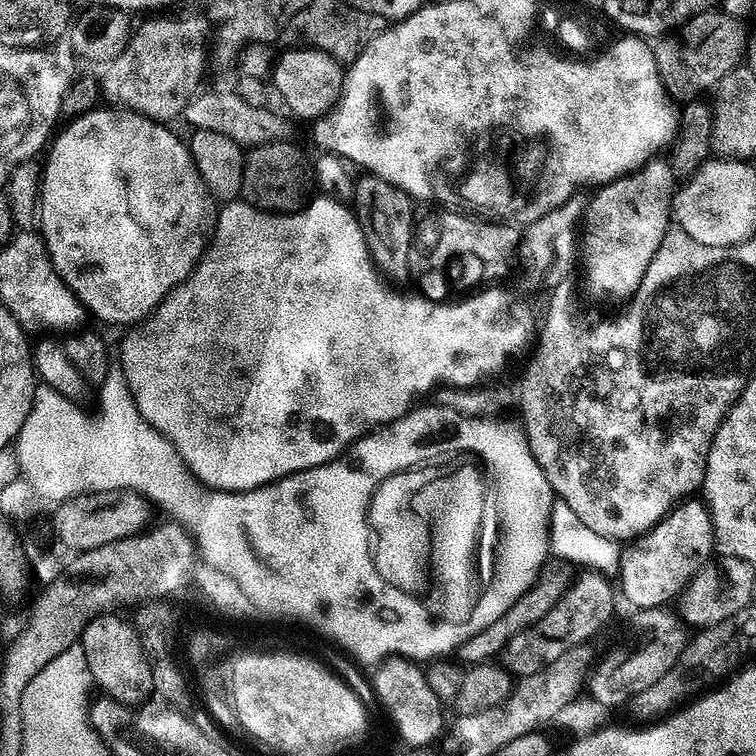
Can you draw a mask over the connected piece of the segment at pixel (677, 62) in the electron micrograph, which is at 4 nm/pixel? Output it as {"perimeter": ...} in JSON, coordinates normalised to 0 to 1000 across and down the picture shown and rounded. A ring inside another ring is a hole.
{"perimeter":[[[933,13],[915,21],[897,41],[874,49],[864,62],[866,86],[876,103],[880,122],[894,135],[909,135],[922,131],[931,119],[940,119],[951,112],[955,102],[978,89],[987,66],[987,42],[975,25],[960,19],[950,21],[944,13]]]}

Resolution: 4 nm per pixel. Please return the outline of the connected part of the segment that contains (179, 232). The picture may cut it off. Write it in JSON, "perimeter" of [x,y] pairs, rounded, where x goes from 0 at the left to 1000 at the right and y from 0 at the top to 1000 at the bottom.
{"perimeter":[[[128,140],[122,147],[91,157],[85,171],[81,168],[73,176],[66,194],[62,197],[63,213],[57,213],[53,229],[53,267],[50,271],[50,311],[58,320],[58,329],[71,357],[79,364],[82,373],[94,384],[102,397],[111,403],[118,414],[122,413],[138,429],[169,429],[179,431],[196,422],[206,406],[243,374],[265,348],[271,328],[275,327],[280,308],[286,304],[287,271],[279,257],[272,251],[267,235],[249,201],[249,192],[237,185],[226,175],[224,165],[193,156],[187,148],[172,148],[157,140]]]}

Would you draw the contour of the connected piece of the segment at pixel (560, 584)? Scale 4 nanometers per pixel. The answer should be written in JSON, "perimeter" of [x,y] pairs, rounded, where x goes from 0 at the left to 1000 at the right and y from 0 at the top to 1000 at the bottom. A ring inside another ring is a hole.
{"perimeter":[[[726,739],[714,753],[714,758],[709,761],[705,772],[690,786],[690,791],[685,791],[685,796],[680,796],[680,802],[675,802],[675,807],[669,807],[669,812],[664,812],[664,817],[659,817],[659,823],[648,823],[648,828],[643,828],[643,833],[632,833],[626,841],[616,844],[616,849],[606,853],[601,864],[602,872],[614,881],[655,874],[683,839],[690,839],[690,833],[706,828],[706,823],[722,817],[722,812],[728,812],[728,807],[733,807],[733,802],[738,802],[738,791],[743,791],[743,786],[749,786],[758,766],[758,747],[746,741]]]}

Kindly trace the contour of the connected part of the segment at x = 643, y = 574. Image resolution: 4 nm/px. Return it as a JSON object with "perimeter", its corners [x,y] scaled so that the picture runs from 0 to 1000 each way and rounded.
{"perimeter":[[[926,659],[906,660],[860,702],[824,721],[817,758],[817,778],[824,792],[827,788],[837,806],[872,804],[882,800],[882,794],[893,795],[922,757],[943,739],[946,717],[935,667]]]}

